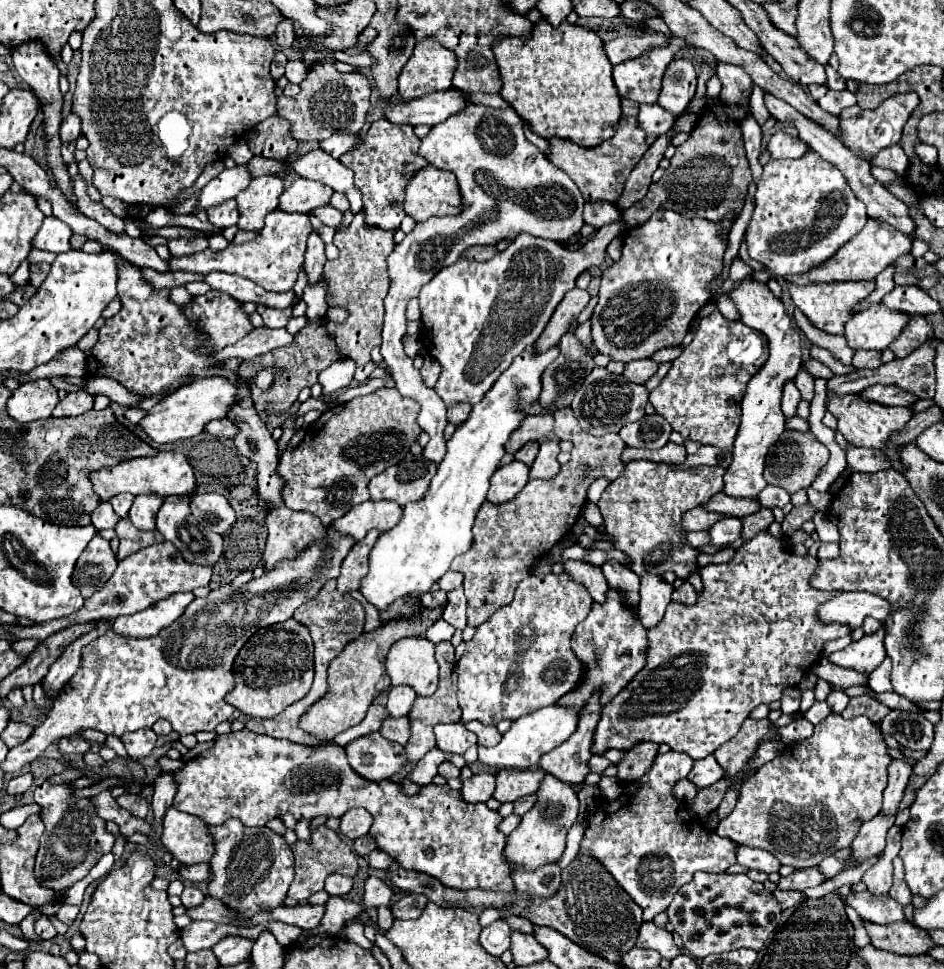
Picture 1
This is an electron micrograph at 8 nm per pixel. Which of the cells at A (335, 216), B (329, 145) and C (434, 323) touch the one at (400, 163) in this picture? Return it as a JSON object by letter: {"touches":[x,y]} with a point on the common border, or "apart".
{"A":"apart","B":{"touches":[350,150]},"C":"apart"}

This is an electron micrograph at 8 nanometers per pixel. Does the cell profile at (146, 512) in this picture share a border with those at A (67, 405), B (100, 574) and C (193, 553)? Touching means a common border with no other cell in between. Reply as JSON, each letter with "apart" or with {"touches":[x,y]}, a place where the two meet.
{"A":"apart","B":"apart","C":{"touches":[157,512]}}

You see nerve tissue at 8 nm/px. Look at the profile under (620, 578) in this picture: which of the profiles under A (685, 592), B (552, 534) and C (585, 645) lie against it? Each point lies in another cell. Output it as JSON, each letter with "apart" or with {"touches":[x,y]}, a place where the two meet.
{"A":"apart","B":"apart","C":{"touches":[622,596]}}

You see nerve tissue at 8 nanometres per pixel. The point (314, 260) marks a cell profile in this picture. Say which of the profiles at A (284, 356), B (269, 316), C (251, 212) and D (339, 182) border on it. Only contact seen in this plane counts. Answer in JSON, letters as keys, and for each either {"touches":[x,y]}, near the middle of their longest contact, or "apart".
{"A":{"touches":[322,268]},"B":"apart","C":"apart","D":"apart"}

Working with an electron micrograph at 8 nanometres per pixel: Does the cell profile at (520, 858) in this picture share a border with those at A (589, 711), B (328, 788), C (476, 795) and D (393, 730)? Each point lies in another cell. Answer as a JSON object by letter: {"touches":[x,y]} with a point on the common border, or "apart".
{"A":{"touches":[557,778]},"B":{"touches":[504,856]},"C":"apart","D":"apart"}

